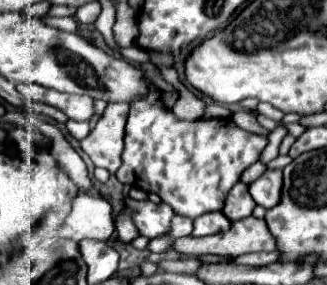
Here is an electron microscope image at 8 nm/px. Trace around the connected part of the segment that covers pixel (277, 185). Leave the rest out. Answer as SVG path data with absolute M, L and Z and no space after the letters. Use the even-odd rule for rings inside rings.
M268 170L264 176L254 180L250 184L250 194L254 202L262 208L272 208L280 202L282 194L282 172L280 170Z

